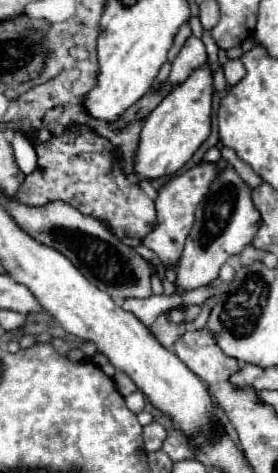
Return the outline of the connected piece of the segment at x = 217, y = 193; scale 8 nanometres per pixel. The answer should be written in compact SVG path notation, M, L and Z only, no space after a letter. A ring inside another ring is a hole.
M224 167L218 177L212 181L208 195L196 207L196 221L186 239L184 253L176 265L176 287L178 289L198 289L208 285L218 277L220 267L226 263L230 255L240 253L248 243L252 243L260 215L250 199L250 185L246 185L234 167Z

